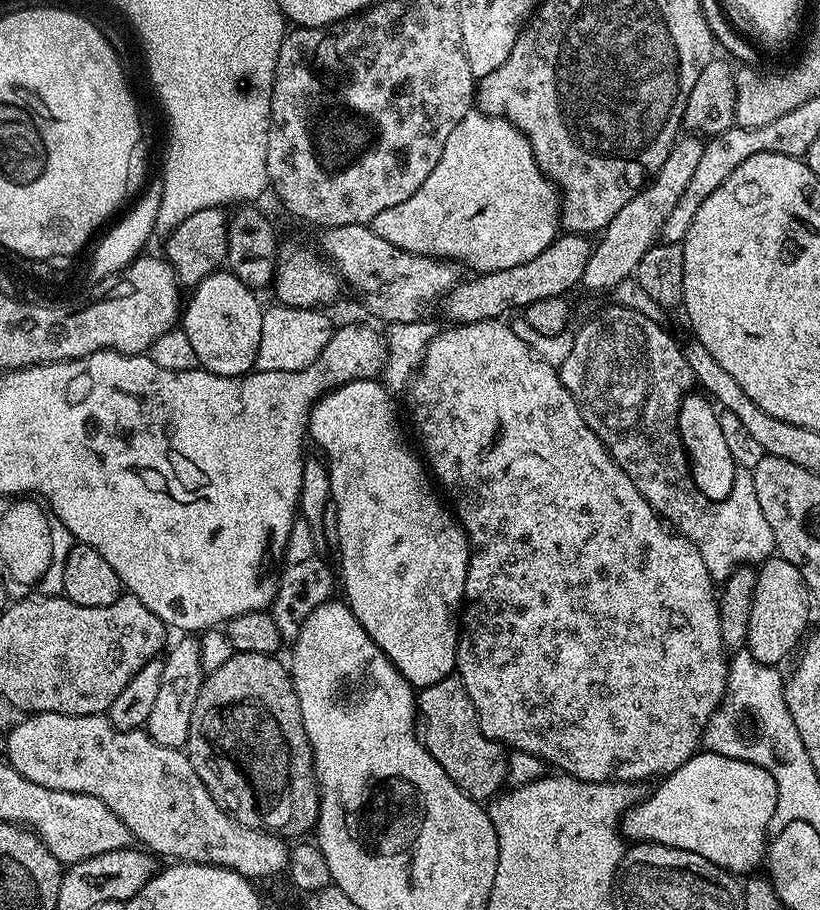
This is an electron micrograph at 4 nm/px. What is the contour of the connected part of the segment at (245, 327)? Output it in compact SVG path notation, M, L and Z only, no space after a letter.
M229 270L211 272L202 282L191 289L192 297L187 297L182 308L182 331L190 338L192 355L195 363L205 372L213 372L219 376L244 377L256 367L256 355L259 343L262 342L262 326L264 308L255 291L247 288L239 278Z

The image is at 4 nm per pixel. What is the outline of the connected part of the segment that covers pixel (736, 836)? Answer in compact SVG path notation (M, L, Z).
M697 751L678 770L668 773L655 785L656 792L643 797L639 804L624 813L622 832L629 841L661 844L678 850L690 850L726 872L751 873L764 856L764 836L768 819L776 809L776 780L762 766L738 758L722 758L722 754Z

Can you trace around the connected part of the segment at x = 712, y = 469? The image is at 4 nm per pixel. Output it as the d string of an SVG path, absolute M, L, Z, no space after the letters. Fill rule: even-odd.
M689 394L685 396L678 410L676 428L680 432L680 443L684 445L684 454L688 457L690 475L694 486L706 498L725 500L734 486L738 471L734 458L730 458L730 449L726 446L720 425L720 412L717 405L707 395Z

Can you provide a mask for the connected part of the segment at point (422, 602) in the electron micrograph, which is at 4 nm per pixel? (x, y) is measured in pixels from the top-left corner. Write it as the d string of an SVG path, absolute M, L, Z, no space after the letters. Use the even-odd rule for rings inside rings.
M379 379L352 380L349 384L343 384L325 396L320 397L308 414L308 436L321 448L323 459L328 466L330 474L330 490L332 491L332 504L334 516L336 512L336 540L340 543L340 568L338 576L344 579L344 596L348 609L355 614L358 622L370 634L370 638L390 658L390 662L405 678L412 683L413 689L419 690L434 686L434 682L442 682L442 678L453 675L456 667L456 641L458 639L458 613L462 608L464 599L464 583L468 573L468 537L464 535L455 515L451 511L444 512L440 505L441 497L434 487L433 477L426 467L425 461L419 455L416 456L408 449L404 441L404 432L400 429L400 420L396 417L396 404L393 393Z

